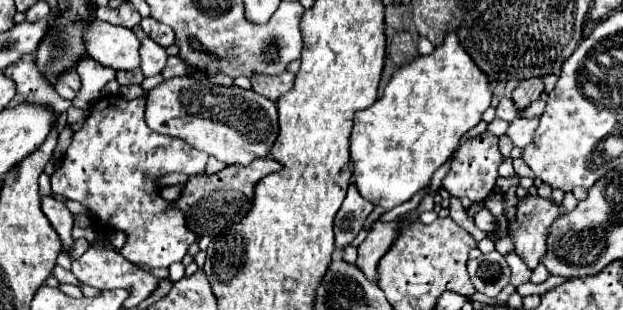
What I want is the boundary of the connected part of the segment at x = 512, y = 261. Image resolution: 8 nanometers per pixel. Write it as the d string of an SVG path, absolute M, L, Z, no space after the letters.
M515 250L513 252L509 252L507 256L505 256L505 260L507 260L507 264L509 264L509 268L511 268L511 286L519 286L519 284L525 284L525 282L529 282L529 276L531 276L531 270L519 260L519 256L515 254Z

